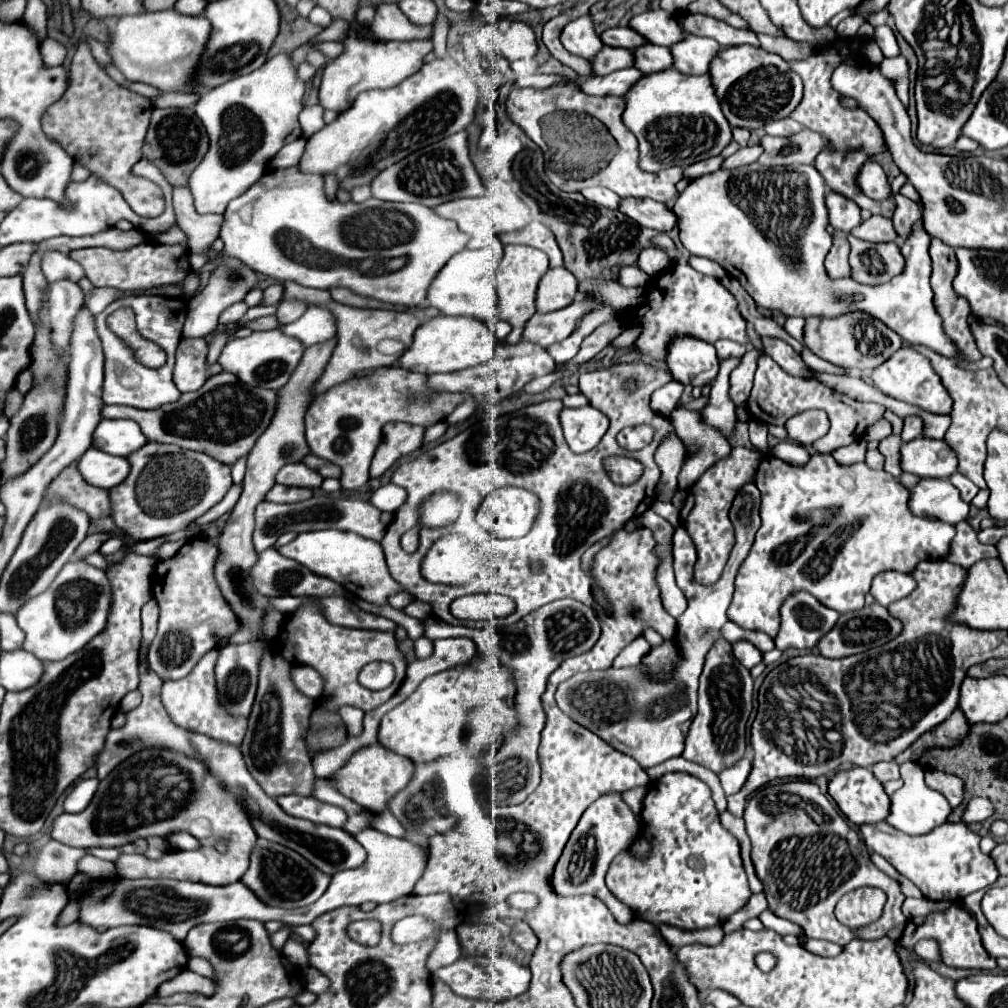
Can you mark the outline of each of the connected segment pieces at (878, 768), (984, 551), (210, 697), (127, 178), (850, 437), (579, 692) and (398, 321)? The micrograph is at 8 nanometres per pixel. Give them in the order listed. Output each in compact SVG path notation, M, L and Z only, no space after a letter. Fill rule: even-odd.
M896 761L876 763L876 765L872 767L872 773L874 773L874 777L876 777L880 783L886 783L886 781L890 781L890 779L900 779L898 763L896 763Z
M960 521L956 525L956 537L952 541L950 553L948 553L948 561L962 565L964 569L970 569L970 565L982 561L982 559L990 559L990 557L998 557L998 549L994 545L984 545L978 541L976 531L968 525L968 521Z
M212 649L198 661L198 665L192 669L192 673L188 677L178 679L178 681L164 681L164 709L168 711L170 719L176 725L180 725L182 729L196 731L196 733L208 735L216 741L238 747L244 739L248 719L234 717L232 713L226 713L226 709L222 709L222 703L218 701L216 679L214 679L216 659L218 659L218 649Z
M80 37L70 67L70 87L44 115L42 125L48 137L58 141L66 153L84 163L92 173L114 185L134 207L146 205L146 217L164 213L162 189L148 179L132 173L134 163L142 159L142 145L150 123L152 101L130 89L120 87L92 57L86 37Z
M762 353L758 357L754 387L752 387L750 399L746 403L746 409L748 409L752 419L758 419L766 425L784 425L790 417L802 413L802 411L824 409L828 413L828 419L830 419L830 431L828 431L828 435L824 435L822 439L818 439L814 443L814 449L818 453L832 453L834 449L850 445L852 441L860 439L864 435L866 427L870 427L874 421L882 419L882 415L886 411L878 403L862 403L862 401L850 399L848 395L842 395L842 393L826 387L824 383L812 381L812 379L792 377L766 353Z
M746 483L740 493L736 495L732 509L730 509L730 521L736 529L736 545L730 553L728 565L723 569L722 577L714 585L700 585L692 577L694 569L694 545L690 541L690 535L686 529L676 529L674 533L674 573L676 583L682 589L682 593L688 599L688 609L678 619L678 655L680 659L670 671L670 677L666 681L654 679L650 673L644 671L644 665L634 667L610 667L604 671L588 671L578 673L564 681L556 691L558 707L570 715L574 721L596 733L600 739L608 741L610 745L622 743L628 749L628 755L636 761L664 761L656 767L644 769L650 777L650 781L660 779L666 773L682 771L688 775L698 777L704 781L712 791L712 801L716 805L718 813L726 811L726 797L720 787L718 775L712 773L706 767L700 767L696 763L686 761L682 755L684 739L690 729L690 723L694 719L694 713L698 711L696 705L696 691L698 691L698 677L702 673L704 657L710 651L712 643L716 639L722 639L722 625L728 621L728 607L734 593L734 577L738 573L738 567L748 557L750 547L754 543L754 535L760 527L760 491L754 483ZM676 757L676 759L670 759ZM668 759L668 761L666 761Z
M286 281L286 299L306 299L308 303L318 303L326 305L334 311L336 315L336 327L338 327L338 345L332 353L330 363L326 365L326 375L322 375L312 389L312 397L318 397L318 393L324 393L326 389L340 385L342 381L352 379L356 373L366 371L366 369L378 369L378 367L390 367L394 365L400 355L412 345L412 335L420 327L420 319L414 313L400 313L400 311L386 311L386 309L358 309L358 307L348 307L334 303L328 291L320 289L308 289L298 283ZM382 345L392 347L382 353Z

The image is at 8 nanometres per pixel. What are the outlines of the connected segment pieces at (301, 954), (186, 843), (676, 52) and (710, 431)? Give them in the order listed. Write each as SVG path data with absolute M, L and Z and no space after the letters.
M288 939L286 947L282 949L282 953L286 955L286 959L296 965L296 967L308 967L308 953L306 953L306 945L296 941L296 939Z
M174 833L168 837L168 841L176 847L176 849L198 849L200 843L196 837L192 837L190 833Z
M686 35L686 41L672 45L674 67L688 75L702 75L708 73L712 59L718 55L720 45L718 41L702 39L696 35Z
M678 407L672 411L672 423L678 431L678 437L688 447L688 459L678 475L678 487L688 489L708 467L724 459L732 447L728 441L724 441L722 435L718 435L718 429L704 425L700 411Z

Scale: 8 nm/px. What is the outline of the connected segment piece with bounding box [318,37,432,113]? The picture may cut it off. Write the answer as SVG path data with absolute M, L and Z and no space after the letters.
M346 37L344 39L346 51L338 57L332 59L322 73L322 83L320 83L320 105L324 109L332 109L336 113L346 111L358 93L368 91L368 89L388 89L404 81L406 77L414 75L422 65L424 57L432 51L430 47L414 47L412 41L366 41L366 39L354 39Z

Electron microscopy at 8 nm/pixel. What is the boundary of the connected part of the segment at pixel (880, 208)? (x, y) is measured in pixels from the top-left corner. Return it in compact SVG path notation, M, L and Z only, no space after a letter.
M826 145L820 155L814 161L814 167L820 171L820 175L824 177L826 185L844 195L846 199L854 201L858 207L862 209L870 209L876 215L884 215L884 217L892 217L894 213L894 201L886 199L886 201L872 201L868 199L856 185L856 177L858 171L862 167L862 163L868 159L866 153L862 153L862 149L858 151L836 151L832 145Z

